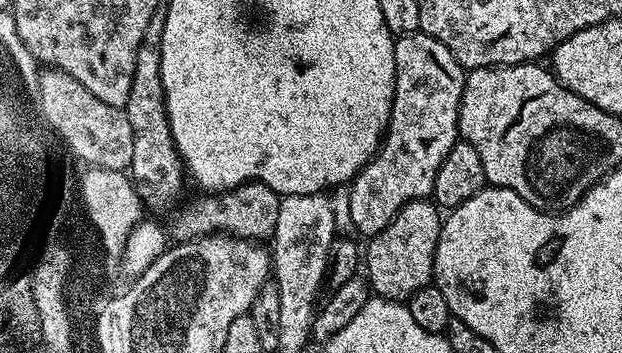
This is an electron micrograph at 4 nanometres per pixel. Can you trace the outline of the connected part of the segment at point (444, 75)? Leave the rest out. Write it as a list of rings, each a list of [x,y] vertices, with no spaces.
[[[424,32],[409,33],[403,37],[397,38],[394,43],[394,102],[392,103],[392,111],[390,112],[390,123],[386,127],[386,136],[383,137],[381,145],[378,147],[377,153],[370,158],[360,172],[349,182],[350,198],[348,199],[348,211],[352,211],[352,223],[354,224],[353,232],[363,233],[366,239],[376,236],[380,231],[384,231],[384,227],[388,227],[388,223],[392,223],[392,219],[398,212],[404,208],[409,201],[421,201],[429,198],[434,191],[436,183],[436,171],[440,171],[440,163],[444,163],[444,155],[448,155],[448,151],[452,151],[452,147],[460,140],[458,131],[458,112],[460,111],[460,103],[462,102],[462,92],[466,86],[466,73],[462,65],[452,55],[452,51],[448,51],[448,47],[444,47],[444,43],[440,43],[436,39],[432,39],[432,35]]]

